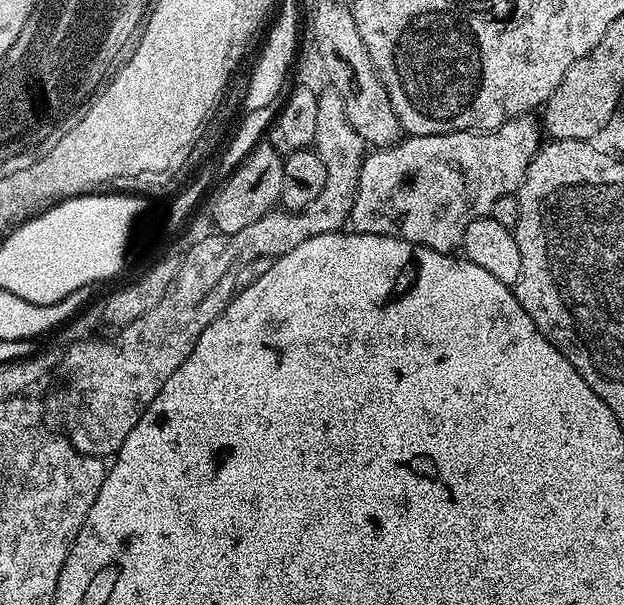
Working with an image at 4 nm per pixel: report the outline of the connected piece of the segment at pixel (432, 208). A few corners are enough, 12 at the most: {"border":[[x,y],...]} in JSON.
{"border":[[536,116],[361,161],[349,225],[440,253],[516,194]]}

